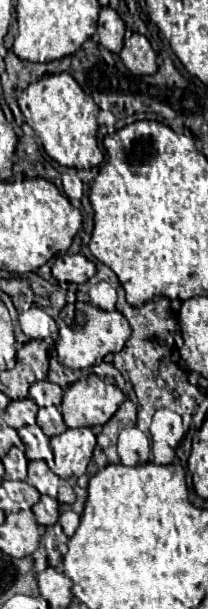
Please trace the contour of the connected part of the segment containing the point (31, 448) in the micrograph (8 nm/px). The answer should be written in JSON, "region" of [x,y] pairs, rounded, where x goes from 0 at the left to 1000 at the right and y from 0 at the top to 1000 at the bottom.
{"region":[[[178,693],[163,698],[115,698],[82,704],[82,711],[125,732],[125,752],[154,755],[216,755],[245,772],[260,770],[260,747],[240,736],[240,721],[207,711]]]}

